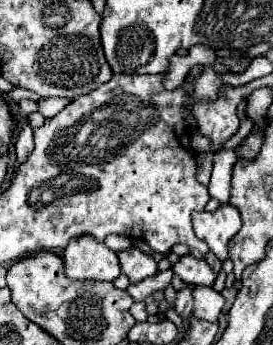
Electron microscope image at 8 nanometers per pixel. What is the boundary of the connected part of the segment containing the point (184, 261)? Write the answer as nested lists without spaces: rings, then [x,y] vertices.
[[[185,256],[177,264],[173,264],[173,272],[187,284],[193,286],[213,286],[217,274],[207,266],[205,260],[195,256]]]

